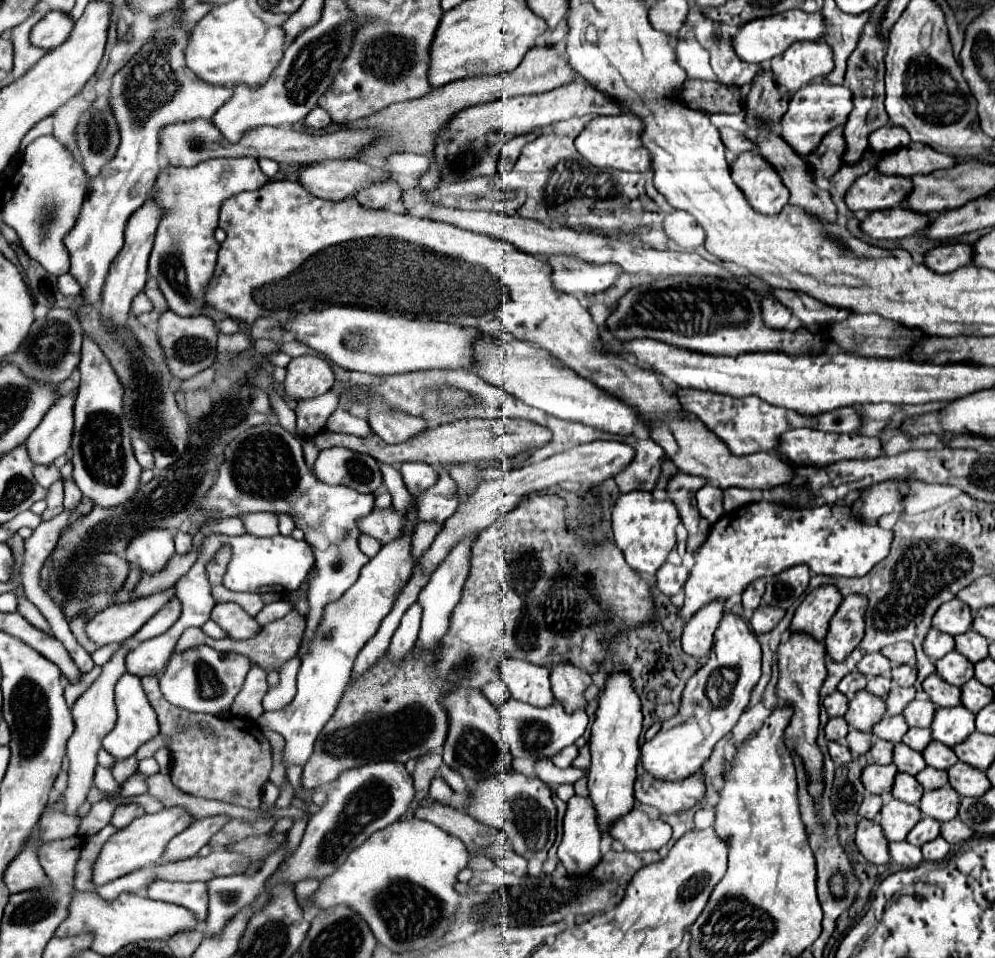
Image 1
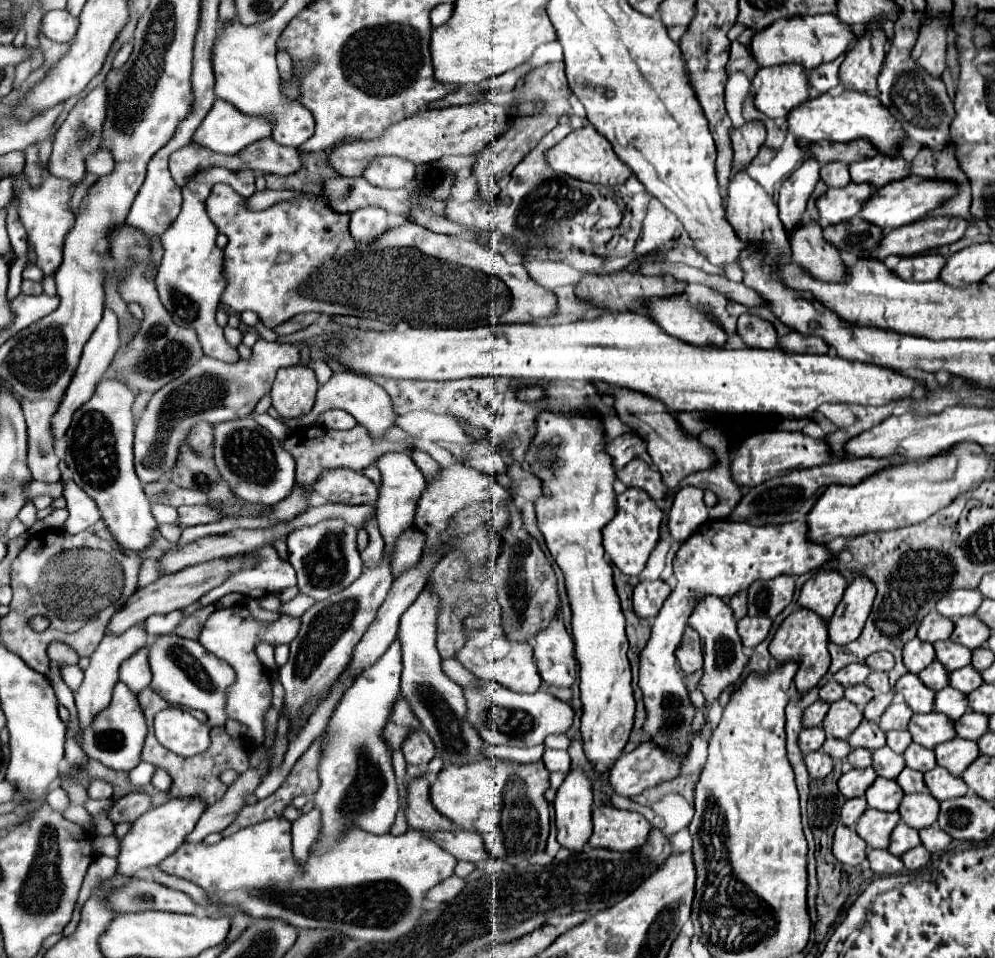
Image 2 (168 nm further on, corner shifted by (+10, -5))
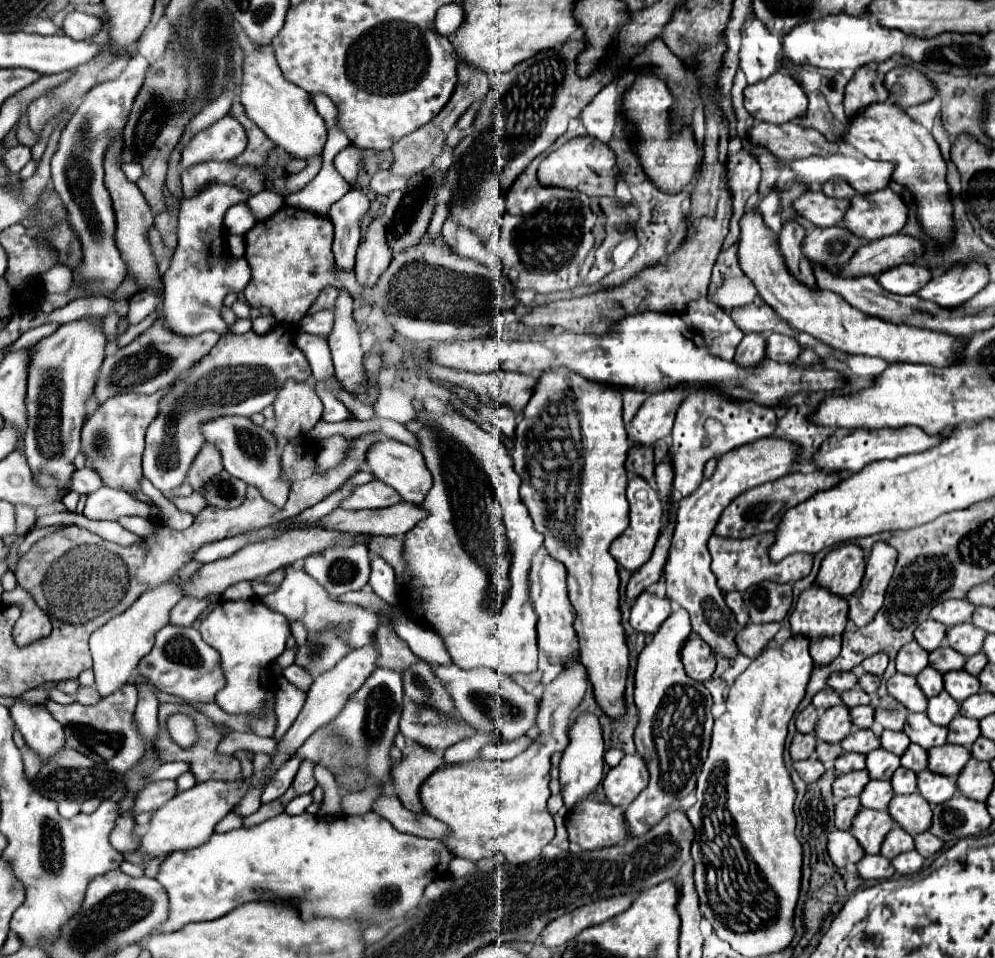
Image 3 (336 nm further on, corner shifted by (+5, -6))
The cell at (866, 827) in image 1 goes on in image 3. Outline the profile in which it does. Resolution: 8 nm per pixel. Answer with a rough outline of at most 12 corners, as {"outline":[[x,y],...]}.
{"outline":[[834,830],[826,848],[836,868],[856,864],[864,850],[850,832]]}

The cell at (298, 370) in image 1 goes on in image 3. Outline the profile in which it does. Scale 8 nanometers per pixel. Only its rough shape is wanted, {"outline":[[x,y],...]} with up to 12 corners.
{"outline":[[294,380],[274,400],[278,442],[310,432],[322,400]]}

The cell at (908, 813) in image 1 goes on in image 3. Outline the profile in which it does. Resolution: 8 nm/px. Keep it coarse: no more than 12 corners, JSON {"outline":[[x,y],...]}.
{"outline":[[860,808],[850,830],[866,854],[878,854],[894,828],[888,812]]}

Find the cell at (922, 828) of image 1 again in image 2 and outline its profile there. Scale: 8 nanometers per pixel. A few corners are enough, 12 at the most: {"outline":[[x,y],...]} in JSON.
{"outline":[[899,823],[891,833],[889,851],[903,855],[921,845],[919,831]]}

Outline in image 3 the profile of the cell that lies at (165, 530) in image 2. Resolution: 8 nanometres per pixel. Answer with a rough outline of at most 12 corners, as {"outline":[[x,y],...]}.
{"outline":[[141,481],[142,492],[162,510],[164,524],[184,530],[194,516],[178,510],[149,481]]}

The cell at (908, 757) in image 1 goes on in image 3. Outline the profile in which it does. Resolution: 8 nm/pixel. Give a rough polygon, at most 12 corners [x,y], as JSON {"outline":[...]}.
{"outline":[[884,748],[866,754],[872,780],[890,780],[900,758]]}

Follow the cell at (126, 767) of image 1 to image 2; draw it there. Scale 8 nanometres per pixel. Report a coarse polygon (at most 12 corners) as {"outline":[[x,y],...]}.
{"outline":[[95,779],[89,787],[91,799],[113,795],[111,783]]}

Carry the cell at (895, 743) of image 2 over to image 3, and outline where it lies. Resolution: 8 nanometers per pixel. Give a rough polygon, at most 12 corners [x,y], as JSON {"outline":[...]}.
{"outline":[[884,730],[880,746],[896,756],[908,748],[910,740],[902,732]]}

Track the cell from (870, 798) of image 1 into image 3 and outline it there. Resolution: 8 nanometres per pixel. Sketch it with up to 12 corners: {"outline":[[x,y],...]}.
{"outline":[[842,798],[834,810],[836,828],[850,830],[860,800]]}

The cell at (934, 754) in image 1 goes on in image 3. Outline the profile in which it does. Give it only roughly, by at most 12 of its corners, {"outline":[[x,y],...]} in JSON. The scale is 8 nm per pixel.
{"outline":[[910,744],[900,756],[900,764],[912,772],[928,766],[928,752]]}

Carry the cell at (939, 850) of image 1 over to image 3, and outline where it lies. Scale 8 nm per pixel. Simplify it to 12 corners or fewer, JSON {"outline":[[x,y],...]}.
{"outline":[[916,850],[890,860],[902,876],[918,872],[924,858]]}

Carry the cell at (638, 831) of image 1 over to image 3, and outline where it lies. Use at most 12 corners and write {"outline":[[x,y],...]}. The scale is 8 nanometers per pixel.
{"outline":[[580,800],[566,816],[582,850],[622,844],[624,810]]}

